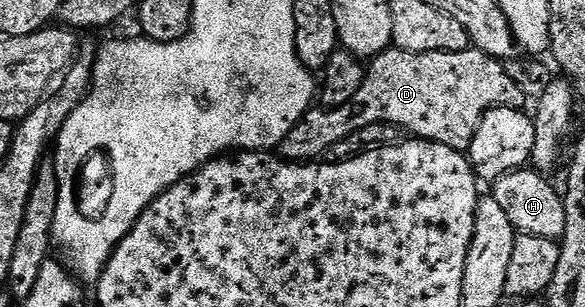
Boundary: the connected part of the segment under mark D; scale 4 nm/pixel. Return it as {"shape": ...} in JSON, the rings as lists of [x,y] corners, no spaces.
{"shape":[[[389,48],[367,63],[364,83],[354,100],[344,106],[306,111],[302,120],[298,120],[281,140],[278,153],[289,162],[316,160],[330,144],[338,144],[338,140],[350,136],[350,132],[379,122],[389,122],[407,133],[409,130],[412,133],[409,135],[417,139],[466,152],[487,110],[496,106],[519,110],[525,102],[522,88],[510,80],[503,61],[475,48],[458,52],[410,52]]]}

